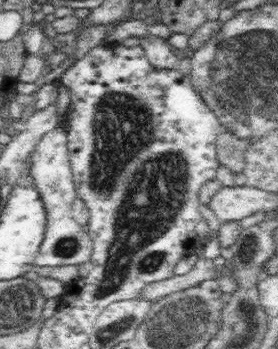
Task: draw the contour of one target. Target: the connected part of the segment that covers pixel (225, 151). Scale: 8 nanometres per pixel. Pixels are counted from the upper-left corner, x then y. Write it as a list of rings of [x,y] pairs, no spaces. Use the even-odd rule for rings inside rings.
[[[223,129],[217,139],[217,156],[223,168],[229,168],[229,172],[234,176],[244,174],[245,156],[247,152],[257,144],[257,138],[237,137],[233,130]]]

